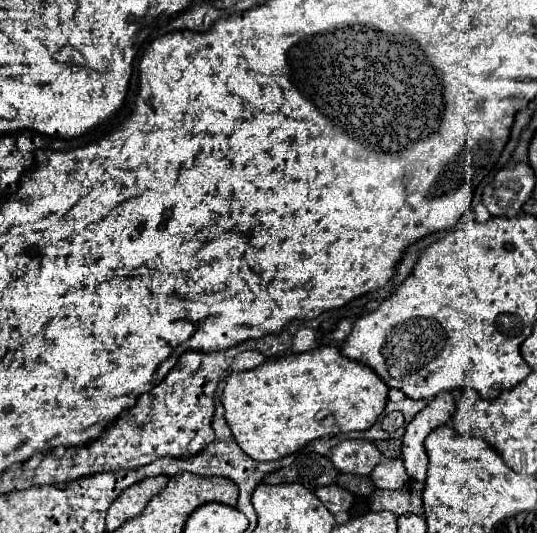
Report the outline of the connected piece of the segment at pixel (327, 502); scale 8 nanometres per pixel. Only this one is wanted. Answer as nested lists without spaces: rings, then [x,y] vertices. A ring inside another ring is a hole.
[[[337,485],[319,487],[315,495],[321,499],[321,503],[323,503],[333,515],[347,511],[347,509],[351,507],[351,503],[353,503],[353,495],[351,495],[349,491],[345,491],[345,489],[341,489],[341,487],[337,487]]]

